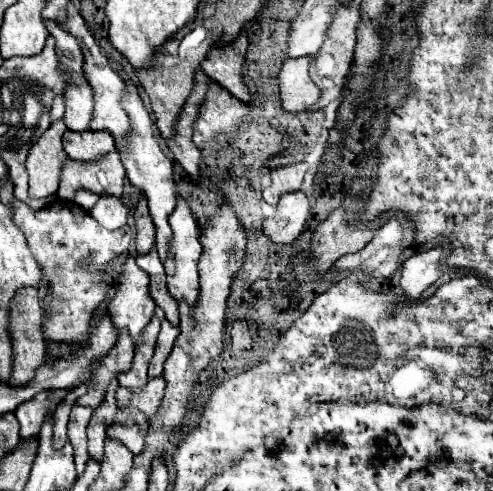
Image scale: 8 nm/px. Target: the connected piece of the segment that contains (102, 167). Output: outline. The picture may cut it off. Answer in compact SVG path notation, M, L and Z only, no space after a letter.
M114 150L96 164L76 164L74 160L64 162L58 198L74 200L78 190L88 190L98 196L122 198L126 170L120 162L120 154Z

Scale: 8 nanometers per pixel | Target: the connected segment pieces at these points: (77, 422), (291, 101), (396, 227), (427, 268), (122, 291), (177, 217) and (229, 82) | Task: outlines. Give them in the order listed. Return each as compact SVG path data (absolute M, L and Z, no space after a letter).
M74 406L72 414L70 414L70 422L68 422L68 438L70 444L74 446L74 464L76 464L76 474L82 474L86 470L86 462L88 462L88 440L86 440L86 426L88 420L92 416L92 408L80 408Z
M314 56L288 58L280 72L280 98L282 108L288 112L302 112L320 100L320 90L312 82L308 68Z
M398 218L388 220L376 236L360 250L348 256L342 256L334 268L336 270L362 270L376 278L388 278L396 272L402 254L404 228Z
M438 246L426 252L418 252L404 262L400 286L406 292L406 296L420 298L420 294L440 278L440 266L444 256L444 250Z
M128 258L116 282L116 298L112 298L108 304L114 328L118 334L126 330L134 344L138 344L140 334L154 314L154 308L156 306L148 296L148 278L136 266L134 258Z
M182 196L176 204L176 212L170 214L170 224L172 224L172 232L174 232L172 256L168 256L168 264L164 264L166 276L168 276L168 292L170 292L170 296L174 296L176 302L184 300L188 306L196 306L198 294L200 294L198 260L202 256L202 244L200 244L198 224L196 224L196 220L194 220L194 216L192 216L192 212L190 212L190 208Z
M244 32L230 42L224 48L214 48L210 50L208 58L202 62L202 70L218 82L224 90L228 90L230 96L238 98L244 104L252 102L252 94L248 92L248 86L244 82L244 60L246 60L246 48L248 48L248 38Z

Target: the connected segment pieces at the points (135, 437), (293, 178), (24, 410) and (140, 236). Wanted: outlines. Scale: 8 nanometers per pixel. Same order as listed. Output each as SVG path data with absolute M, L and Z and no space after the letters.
M118 410L116 424L112 426L112 432L108 432L110 438L120 440L132 454L140 454L144 450L146 434L148 420L144 420L140 412L124 412L124 410Z
M300 162L300 164L292 164L292 166L284 166L284 168L276 168L272 172L272 184L268 188L262 190L262 196L268 204L276 206L280 196L288 194L288 192L298 192L302 182L304 182L304 176L308 172L308 164L306 162Z
M48 392L36 394L32 400L20 404L16 408L16 418L20 422L20 438L22 440L30 440L30 438L38 438L40 434L40 424L44 422L44 412L48 412L48 408L52 408L52 402L48 400Z
M144 198L136 206L134 224L136 224L136 250L138 254L148 254L154 248L156 228L152 224L152 218L148 216L148 206L144 204Z

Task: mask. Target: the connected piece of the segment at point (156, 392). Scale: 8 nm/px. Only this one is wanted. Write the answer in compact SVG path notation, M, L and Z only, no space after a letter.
M152 378L140 392L128 392L128 388L118 388L116 402L122 408L136 408L148 418L156 416L164 398L164 378Z

